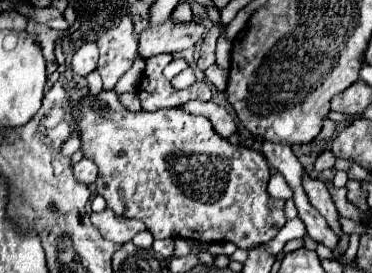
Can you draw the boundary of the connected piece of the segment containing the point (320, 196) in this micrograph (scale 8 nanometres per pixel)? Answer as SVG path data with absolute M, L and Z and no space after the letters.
M303 175L303 189L307 191L307 197L311 201L311 205L325 217L325 221L329 223L331 229L335 229L337 235L343 235L341 223L339 223L339 213L337 207L331 199L331 193L327 191L325 183L319 181L315 175Z

